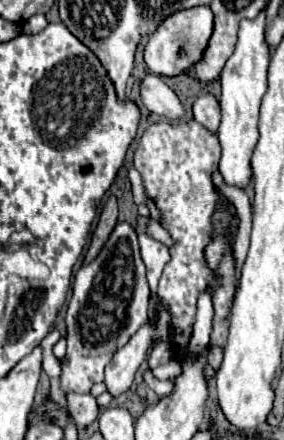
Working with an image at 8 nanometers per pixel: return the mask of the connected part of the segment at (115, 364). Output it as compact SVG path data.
M160 306L160 318L156 322L156 326L152 326L150 322L146 326L142 326L132 338L130 342L120 348L114 358L110 360L110 364L106 366L106 378L104 378L104 384L108 388L108 392L118 398L120 394L124 394L132 382L134 382L134 376L136 376L136 370L140 366L140 362L146 358L146 352L150 350L150 344L152 344L152 338L154 336L160 336L164 342L170 342L170 328L172 328L172 322L170 322L170 316L168 312Z

